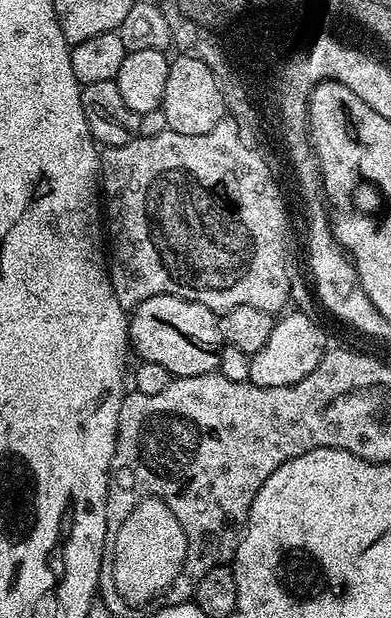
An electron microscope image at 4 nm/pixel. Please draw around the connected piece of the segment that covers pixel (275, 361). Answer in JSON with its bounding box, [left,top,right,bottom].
[249,310,328,387]

